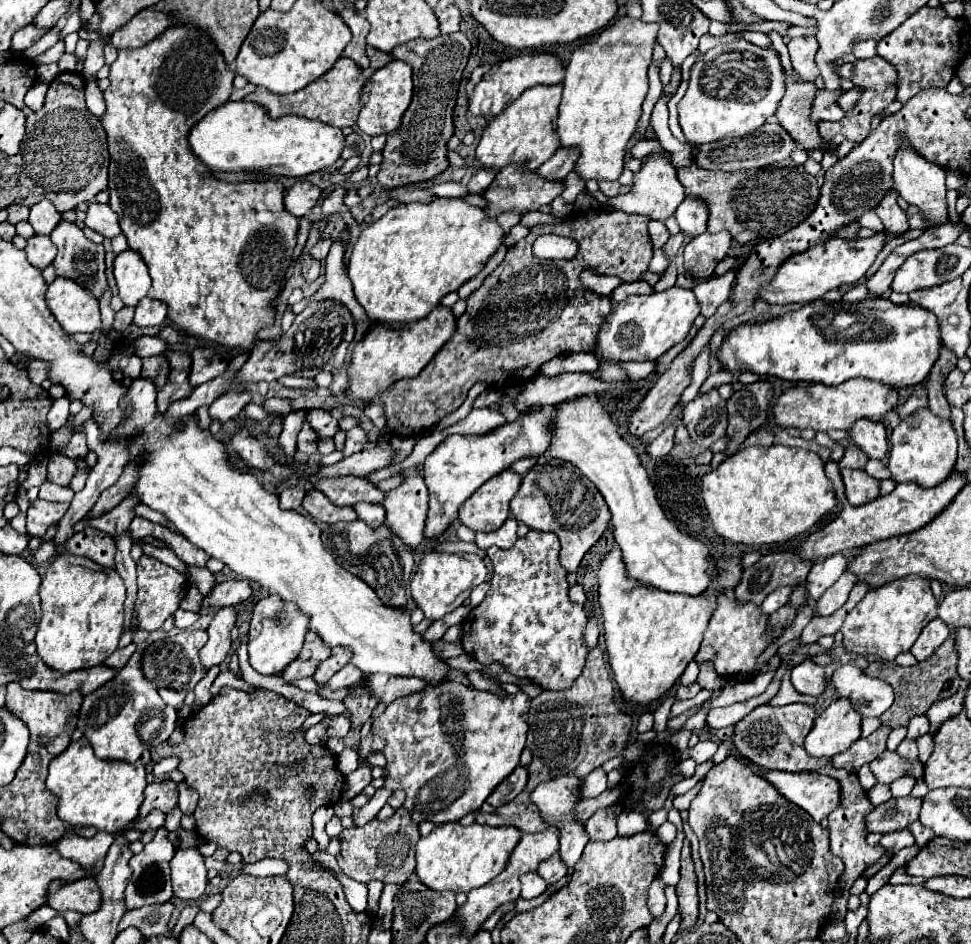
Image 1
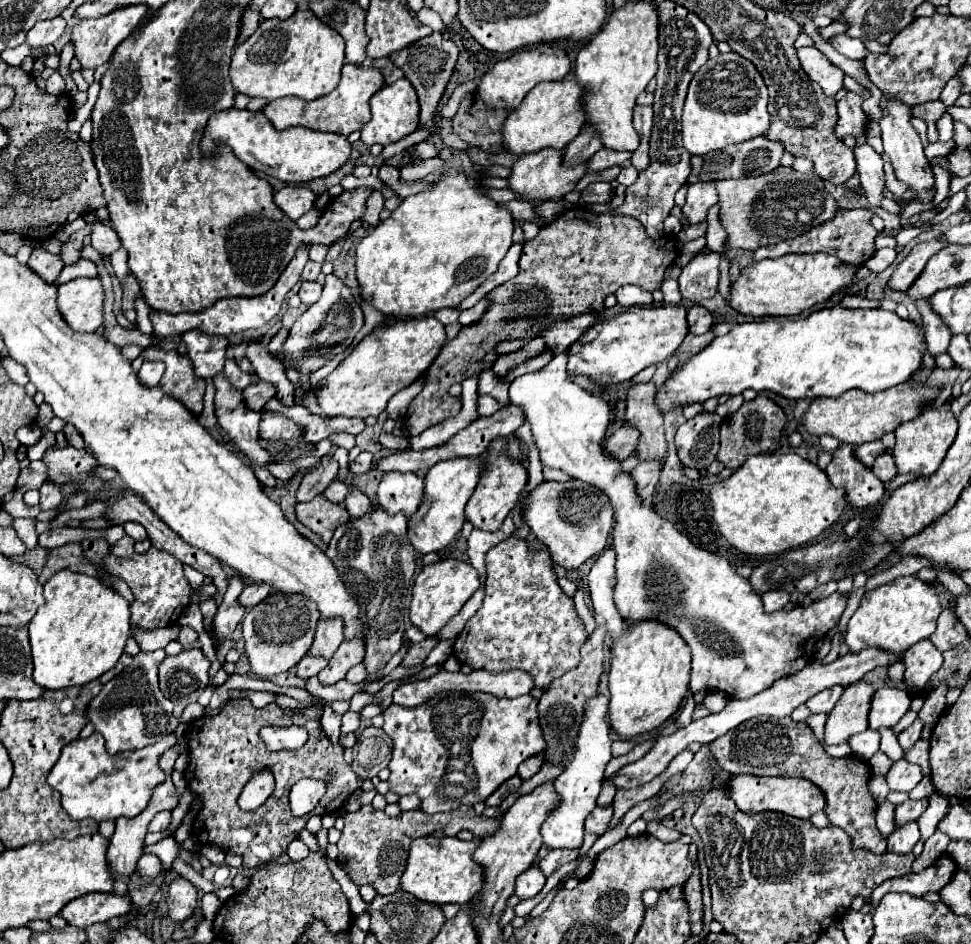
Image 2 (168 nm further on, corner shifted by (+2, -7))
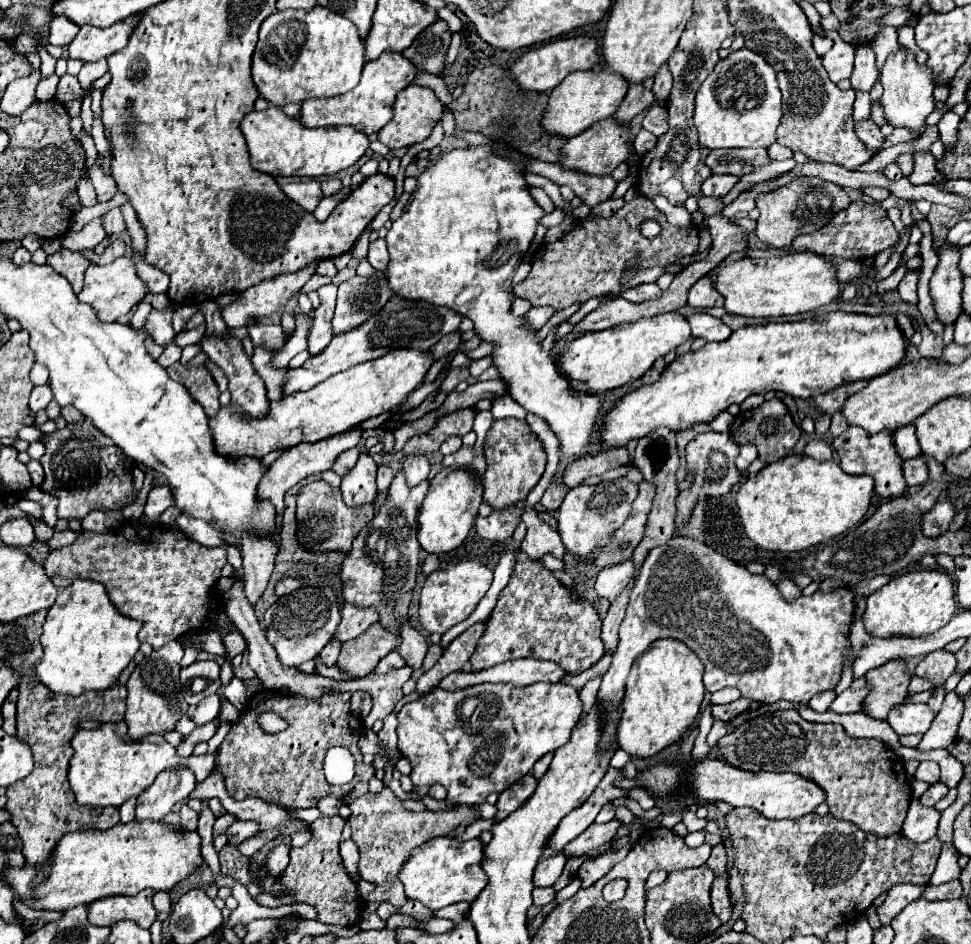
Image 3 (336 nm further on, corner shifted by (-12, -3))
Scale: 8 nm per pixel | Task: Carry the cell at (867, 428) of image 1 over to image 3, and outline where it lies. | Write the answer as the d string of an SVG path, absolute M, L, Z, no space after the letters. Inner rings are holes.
M924 458L904 460L904 478L908 486L920 486L928 480L928 466Z

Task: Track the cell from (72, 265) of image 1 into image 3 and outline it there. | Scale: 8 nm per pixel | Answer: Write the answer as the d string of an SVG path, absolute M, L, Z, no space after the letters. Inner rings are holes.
M112 208L112 210L106 214L104 228L106 228L108 232L114 232L114 234L118 234L118 232L122 232L122 230L126 228L124 216L122 216L122 210L120 210L120 208Z

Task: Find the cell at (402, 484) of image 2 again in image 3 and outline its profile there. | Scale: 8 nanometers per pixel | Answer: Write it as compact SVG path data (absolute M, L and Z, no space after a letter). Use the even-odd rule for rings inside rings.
M410 454L404 460L404 472L406 472L406 478L408 478L410 486L416 486L424 478L428 478L430 464L428 464L426 456L422 456L422 454Z

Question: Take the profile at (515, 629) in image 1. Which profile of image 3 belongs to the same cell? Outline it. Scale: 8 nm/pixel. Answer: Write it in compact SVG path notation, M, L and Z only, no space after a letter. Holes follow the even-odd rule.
M520 552L514 574L508 586L500 592L486 632L470 658L472 672L516 658L538 658L552 660L562 664L568 672L580 674L594 666L606 652L604 642L600 640L600 628L602 620L592 604L584 598L578 602L570 600L570 590L562 586L540 560L532 560Z

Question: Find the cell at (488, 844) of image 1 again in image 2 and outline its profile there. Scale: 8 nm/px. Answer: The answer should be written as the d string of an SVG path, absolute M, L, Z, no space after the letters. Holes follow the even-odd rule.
M456 836L416 838L410 846L404 878L400 880L402 890L426 902L468 904L482 890L482 884L484 884L484 868L472 860L472 854L478 846L480 842L474 842L474 840L464 842Z

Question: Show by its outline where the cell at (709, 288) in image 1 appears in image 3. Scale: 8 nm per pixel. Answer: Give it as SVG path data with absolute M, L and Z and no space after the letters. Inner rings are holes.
M686 314L694 338L704 338L708 342L724 342L730 338L732 330L718 318L710 314Z

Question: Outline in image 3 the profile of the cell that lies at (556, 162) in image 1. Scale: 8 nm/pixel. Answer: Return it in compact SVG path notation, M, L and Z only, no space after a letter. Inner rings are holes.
M632 84L626 98L622 100L618 112L614 114L620 122L630 122L636 114L640 114L646 106L654 102L652 90L648 90L644 84Z

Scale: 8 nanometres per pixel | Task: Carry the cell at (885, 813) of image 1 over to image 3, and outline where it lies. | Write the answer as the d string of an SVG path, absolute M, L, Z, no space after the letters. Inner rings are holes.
M936 782L936 784L932 784L932 786L922 794L920 802L926 804L926 806L934 806L942 796L946 796L946 792L948 792L948 786L942 784L942 782Z

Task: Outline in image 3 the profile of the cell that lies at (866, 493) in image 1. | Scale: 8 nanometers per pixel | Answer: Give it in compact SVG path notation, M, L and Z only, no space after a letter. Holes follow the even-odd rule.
M850 426L846 432L836 436L832 440L832 448L838 454L840 466L846 474L868 474L874 478L874 492L890 498L900 496L906 490L906 480L902 476L902 458L898 458L896 446L894 446L894 430L886 428L886 432L868 434L866 430L858 426Z

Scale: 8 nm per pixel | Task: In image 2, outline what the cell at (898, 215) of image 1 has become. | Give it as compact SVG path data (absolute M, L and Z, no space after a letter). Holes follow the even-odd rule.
M868 144L856 146L856 172L860 176L860 184L864 188L866 200L872 208L880 208L880 202L884 200L886 192L886 180L884 180L884 170L882 170L882 156Z

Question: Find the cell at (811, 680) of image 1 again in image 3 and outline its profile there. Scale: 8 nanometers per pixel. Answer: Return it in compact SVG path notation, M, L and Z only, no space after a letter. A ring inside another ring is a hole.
M864 676L862 678L856 678L848 690L844 690L840 696L836 696L836 700L832 702L830 710L834 710L836 714L862 712L864 698L868 696L868 692L870 692L868 680Z

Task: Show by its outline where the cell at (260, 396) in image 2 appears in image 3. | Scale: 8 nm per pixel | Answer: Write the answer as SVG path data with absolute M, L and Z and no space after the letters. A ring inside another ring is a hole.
M392 296L388 300L388 304L378 314L368 318L364 324L334 336L330 346L326 348L326 352L322 352L314 358L308 358L304 362L304 366L300 366L296 370L288 370L284 394L298 392L298 390L310 390L312 386L316 386L318 382L324 382L332 374L338 374L342 370L348 370L348 368L368 362L368 360L376 360L396 348L418 348L418 350L426 352L442 336L456 332L460 322L462 322L462 316L458 316L456 312L450 312L450 308L434 306L424 300L404 300L400 296Z

